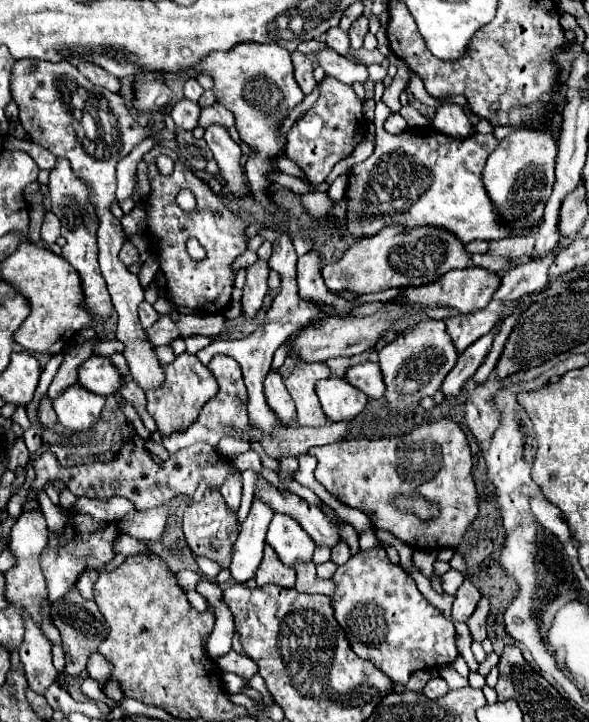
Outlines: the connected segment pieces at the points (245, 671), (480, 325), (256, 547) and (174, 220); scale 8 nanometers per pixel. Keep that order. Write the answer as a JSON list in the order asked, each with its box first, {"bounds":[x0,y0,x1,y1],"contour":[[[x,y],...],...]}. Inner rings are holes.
[{"bounds":[216,651,258,681],"contour":[[[236,651],[222,655],[220,659],[216,659],[216,663],[222,671],[232,671],[240,677],[246,677],[246,681],[250,681],[258,673],[258,665],[254,665],[252,659],[248,659],[246,655],[240,655]]]},{"bounds":[446,297,530,355],"contour":[[[522,297],[518,301],[512,303],[500,303],[500,301],[490,301],[484,309],[470,313],[470,315],[456,315],[456,317],[448,317],[446,321],[446,333],[450,333],[450,339],[454,341],[454,347],[458,349],[458,355],[470,347],[478,337],[482,337],[484,333],[488,333],[498,317],[506,317],[510,315],[514,309],[522,307],[526,309],[530,305],[528,297]]]},{"bounds":[230,493,274,583],"contour":[[[258,493],[254,495],[250,515],[240,527],[240,535],[234,543],[234,553],[232,553],[232,563],[230,563],[230,573],[238,583],[246,583],[256,575],[256,569],[262,561],[262,549],[266,541],[266,529],[272,519],[274,511],[270,505],[266,505]]]},{"bounds":[144,145,246,313],"contour":[[[154,145],[146,155],[144,161],[148,163],[148,181],[150,181],[150,193],[146,197],[148,203],[148,223],[146,223],[146,239],[150,239],[152,249],[158,255],[160,269],[166,275],[166,289],[168,299],[176,303],[178,307],[190,307],[204,313],[216,313],[230,303],[230,293],[234,287],[234,271],[232,261],[246,251],[246,237],[244,237],[244,223],[236,215],[232,215],[226,205],[222,203],[222,197],[214,195],[212,189],[200,181],[182,161],[178,161],[178,155],[164,147]],[[164,153],[170,155],[176,163],[174,173],[170,177],[164,177],[158,173],[154,159]],[[182,189],[190,189],[196,195],[196,209],[192,213],[182,211],[176,205],[176,195]],[[190,237],[196,237],[200,245],[206,249],[204,261],[192,261],[186,253],[186,241]]]}]

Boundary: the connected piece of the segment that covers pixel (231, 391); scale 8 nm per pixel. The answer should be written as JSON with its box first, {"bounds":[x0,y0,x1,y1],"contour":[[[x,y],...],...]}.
{"bounds":[164,355,248,454],"contour":[[[214,355],[212,361],[208,363],[208,369],[212,371],[212,375],[218,381],[218,395],[214,395],[202,407],[198,419],[186,429],[186,433],[174,433],[172,437],[164,437],[164,447],[168,449],[170,454],[174,454],[178,449],[198,442],[218,445],[218,441],[222,437],[226,437],[230,433],[230,429],[240,429],[240,431],[246,431],[248,429],[248,415],[246,415],[246,407],[244,407],[246,387],[244,387],[244,381],[242,381],[240,365],[232,357],[228,357],[228,355]]]}

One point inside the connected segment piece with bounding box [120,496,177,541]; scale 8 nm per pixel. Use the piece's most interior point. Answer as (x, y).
(150, 524)

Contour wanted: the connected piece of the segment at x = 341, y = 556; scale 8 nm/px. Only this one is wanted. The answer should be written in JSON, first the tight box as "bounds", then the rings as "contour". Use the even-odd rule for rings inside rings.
{"bounds":[332,541,350,565],"contour":[[[342,541],[340,545],[336,545],[336,549],[332,549],[332,563],[336,563],[336,565],[344,565],[346,561],[350,559],[350,549],[348,549],[348,545]]]}

